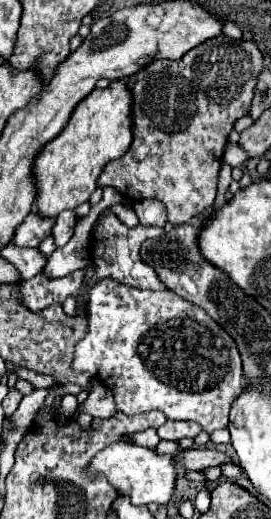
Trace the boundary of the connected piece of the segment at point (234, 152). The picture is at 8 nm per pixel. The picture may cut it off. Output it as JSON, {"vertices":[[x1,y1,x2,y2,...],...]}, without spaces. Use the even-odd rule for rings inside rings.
{"vertices":[[228,142,226,145,224,154,222,156,222,162,230,165,232,168,241,167,242,164,249,159,246,152,237,144]]}

